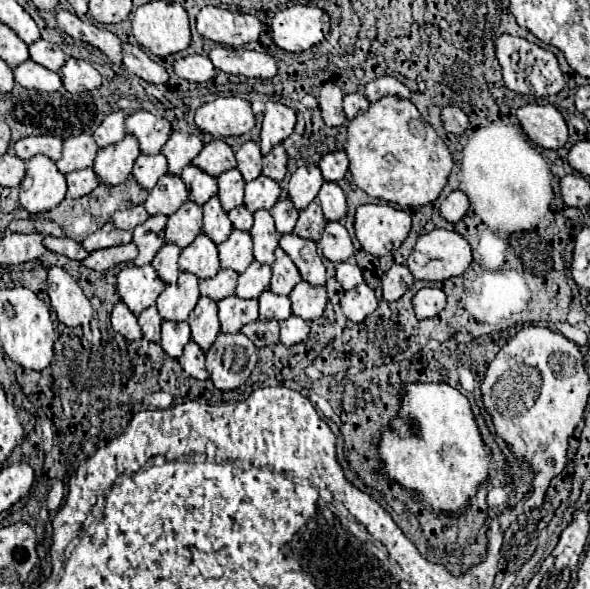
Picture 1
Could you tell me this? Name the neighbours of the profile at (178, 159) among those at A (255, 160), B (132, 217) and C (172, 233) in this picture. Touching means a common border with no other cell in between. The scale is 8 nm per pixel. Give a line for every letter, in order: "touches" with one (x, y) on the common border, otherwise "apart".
A: apart
B: apart
C: apart

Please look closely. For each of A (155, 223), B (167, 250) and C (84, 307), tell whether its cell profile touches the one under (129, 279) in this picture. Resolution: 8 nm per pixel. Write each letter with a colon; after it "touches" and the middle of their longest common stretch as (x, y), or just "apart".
A: touches (140, 265)
B: touches (157, 274)
C: apart

